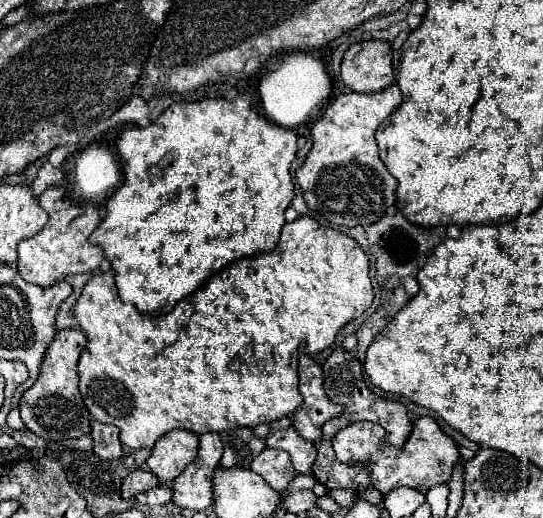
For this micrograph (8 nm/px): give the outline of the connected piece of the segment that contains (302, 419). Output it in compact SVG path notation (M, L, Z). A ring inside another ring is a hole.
M307 354L299 356L299 392L303 396L303 404L291 416L293 428L305 440L319 440L321 426L327 420L339 416L343 408L327 400L327 394L323 390L321 366Z

